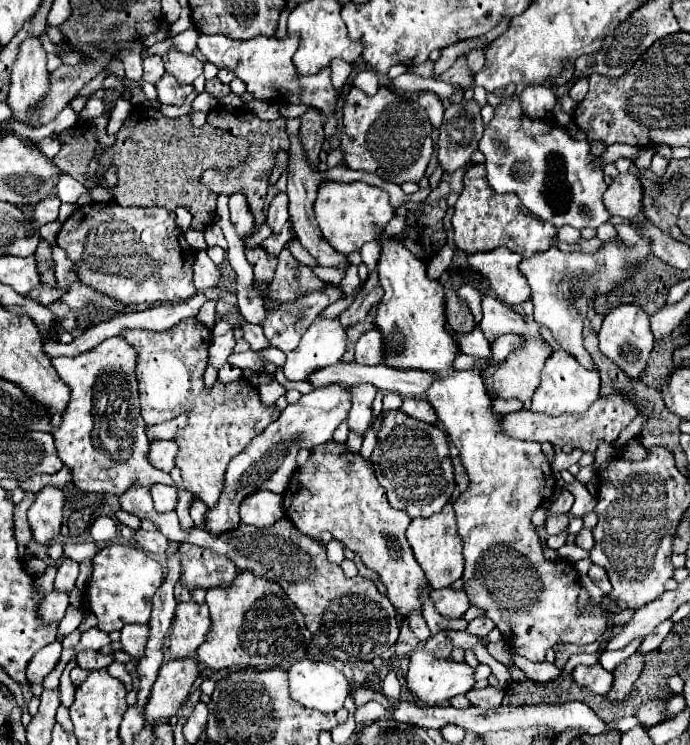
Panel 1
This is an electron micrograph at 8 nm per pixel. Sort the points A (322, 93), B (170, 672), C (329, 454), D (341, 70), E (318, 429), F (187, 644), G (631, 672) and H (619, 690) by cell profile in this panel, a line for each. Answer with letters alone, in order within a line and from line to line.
A
B
C
D
E
F
G H

